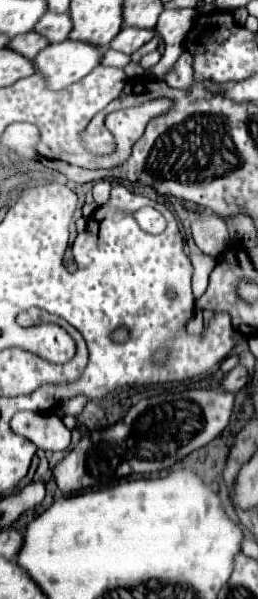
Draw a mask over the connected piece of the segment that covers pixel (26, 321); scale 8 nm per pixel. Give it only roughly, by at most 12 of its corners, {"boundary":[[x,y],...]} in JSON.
{"boundary":[[26,309],[16,315],[22,327],[52,323],[64,327],[68,333],[74,329],[58,315],[38,309]]}

